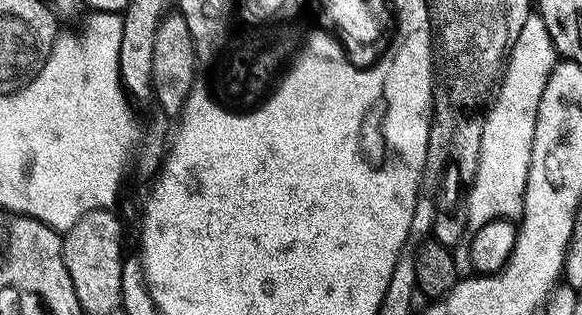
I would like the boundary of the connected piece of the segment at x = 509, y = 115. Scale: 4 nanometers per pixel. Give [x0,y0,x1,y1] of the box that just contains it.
[467,17,560,232]

